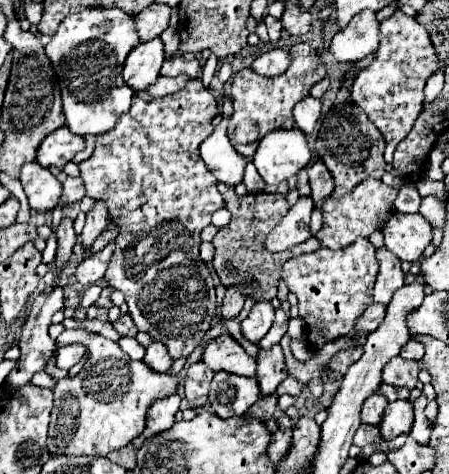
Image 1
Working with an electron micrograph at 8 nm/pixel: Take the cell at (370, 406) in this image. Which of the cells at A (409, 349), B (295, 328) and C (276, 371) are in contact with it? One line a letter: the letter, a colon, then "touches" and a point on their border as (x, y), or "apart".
A: apart
B: apart
C: apart

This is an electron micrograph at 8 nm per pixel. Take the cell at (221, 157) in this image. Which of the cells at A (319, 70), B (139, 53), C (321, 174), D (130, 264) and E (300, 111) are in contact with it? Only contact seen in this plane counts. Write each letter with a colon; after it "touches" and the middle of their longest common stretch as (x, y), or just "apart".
A: touches (227, 131)
B: apart
C: apart
D: touches (202, 158)
E: apart

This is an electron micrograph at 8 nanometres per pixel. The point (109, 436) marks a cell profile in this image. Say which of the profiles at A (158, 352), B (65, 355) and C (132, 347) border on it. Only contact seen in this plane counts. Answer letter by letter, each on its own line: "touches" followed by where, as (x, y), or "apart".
A: touches (152, 369)
B: touches (74, 343)
C: touches (127, 353)

